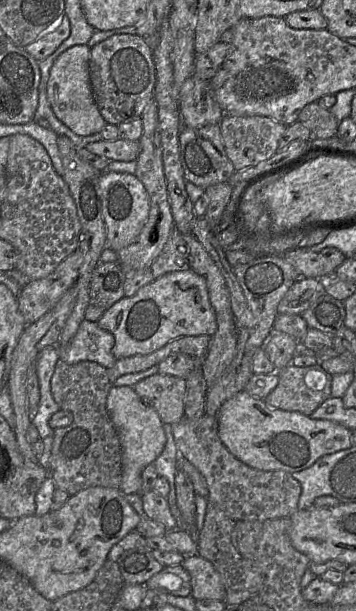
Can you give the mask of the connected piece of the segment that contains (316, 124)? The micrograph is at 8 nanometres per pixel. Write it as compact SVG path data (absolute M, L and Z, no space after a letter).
M317 102L306 105L298 116L298 121L312 133L312 138L328 139L336 136L338 121L327 109Z

